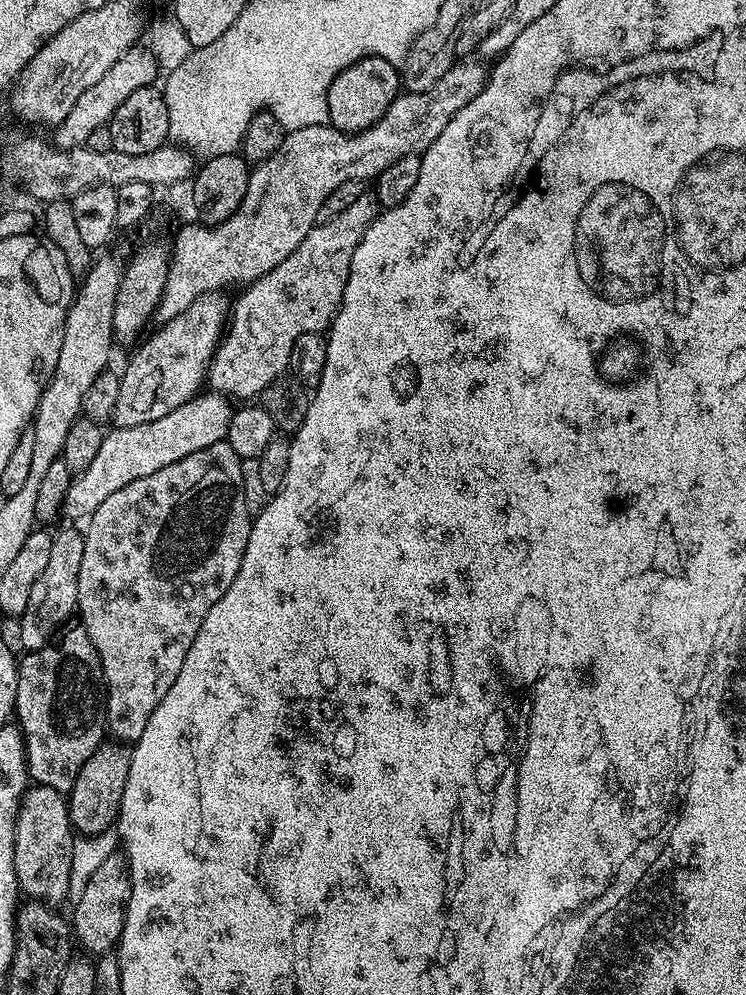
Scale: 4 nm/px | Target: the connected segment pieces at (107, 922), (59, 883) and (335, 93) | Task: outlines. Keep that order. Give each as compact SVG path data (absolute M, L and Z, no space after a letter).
M120 854L106 858L106 862L91 875L90 882L86 883L82 898L71 909L70 928L74 933L75 943L77 940L85 948L81 948L85 953L108 954L119 945L131 893L132 876L128 872L127 859Z
M41 784L29 787L16 811L14 830L14 870L25 897L49 906L67 901L73 843L74 829L65 793Z
M367 56L358 62L354 62L334 82L328 91L328 124L339 130L339 132L361 132L382 114L397 98L402 88L402 76L398 71L397 65L386 62L386 58L377 56Z

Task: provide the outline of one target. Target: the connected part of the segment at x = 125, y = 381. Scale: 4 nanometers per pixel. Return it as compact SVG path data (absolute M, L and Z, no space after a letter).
M207 292L202 298L195 300L182 314L163 321L160 329L133 354L125 366L124 372L119 373L120 389L118 390L118 402L114 405L114 414L111 423L118 428L130 426L142 426L142 422L154 422L154 418L162 418L170 414L170 410L178 410L205 385L208 374L208 363L212 361L212 355L216 347L220 345L220 338L226 331L226 325L230 320L230 300L227 295L220 292Z

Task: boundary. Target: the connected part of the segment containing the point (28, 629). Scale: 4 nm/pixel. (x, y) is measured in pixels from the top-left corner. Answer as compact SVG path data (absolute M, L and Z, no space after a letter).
M68 526L53 535L50 546L50 559L38 582L30 590L30 602L26 602L26 610L18 617L20 624L20 644L24 652L33 652L45 648L48 641L60 631L61 627L73 619L78 602L78 570L82 566L82 550L84 549L84 532L79 527Z

